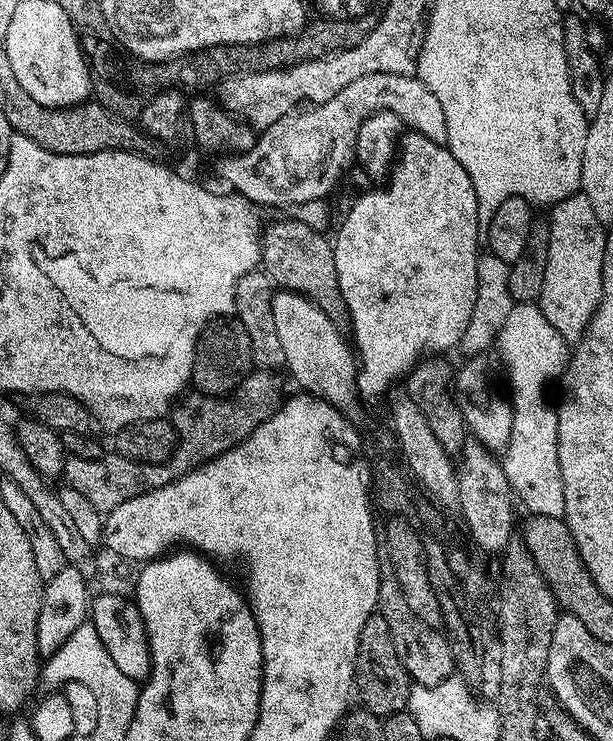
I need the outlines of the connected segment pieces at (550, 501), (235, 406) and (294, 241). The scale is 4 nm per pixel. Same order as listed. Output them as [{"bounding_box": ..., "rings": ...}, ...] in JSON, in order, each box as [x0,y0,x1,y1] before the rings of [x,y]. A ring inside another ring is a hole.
[{"bounding_box":[495,303,570,518],"rings":[[[513,303],[495,341],[500,348],[500,356],[508,367],[508,384],[512,387],[510,403],[512,405],[512,429],[510,442],[504,447],[502,463],[504,473],[510,482],[515,499],[522,505],[525,513],[546,518],[561,518],[566,510],[566,490],[562,490],[562,466],[558,466],[558,418],[556,408],[548,401],[548,383],[559,381],[568,367],[570,355],[569,341],[546,318],[546,314],[535,303]]]},{"bounding_box":[62,370,282,514],"rings":[[[253,370],[233,392],[223,396],[185,395],[170,413],[178,439],[176,451],[164,464],[134,462],[119,454],[106,454],[97,460],[69,455],[62,473],[63,479],[68,479],[65,480],[67,487],[78,490],[78,494],[84,495],[99,512],[107,514],[115,508],[123,508],[130,498],[158,490],[171,480],[185,476],[207,460],[238,446],[279,410],[282,403],[280,384],[272,376],[275,375],[268,370]]]},{"bounding_box":[260,218,349,330],"rings":[[[295,218],[276,220],[263,229],[260,238],[262,268],[273,285],[289,292],[305,296],[334,326],[341,330],[349,327],[348,307],[342,298],[342,286],[338,286],[338,270],[334,266],[333,241],[324,237],[319,228],[306,226],[306,222]]]}]

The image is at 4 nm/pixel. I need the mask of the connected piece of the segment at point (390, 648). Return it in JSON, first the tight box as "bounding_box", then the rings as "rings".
{"bounding_box":[355,610,414,718],"rings":[[[377,610],[370,618],[366,618],[366,626],[362,626],[362,634],[358,638],[358,654],[356,655],[355,687],[358,696],[364,699],[363,707],[381,718],[405,711],[408,699],[414,687],[406,666],[402,666],[402,658],[398,658],[398,650],[394,650],[394,638],[390,635],[390,626],[386,626],[386,618]]]}

